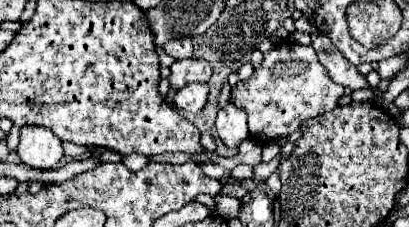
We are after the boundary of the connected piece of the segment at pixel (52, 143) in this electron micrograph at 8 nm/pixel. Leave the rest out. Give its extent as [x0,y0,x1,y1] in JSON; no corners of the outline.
[17,128,63,170]

